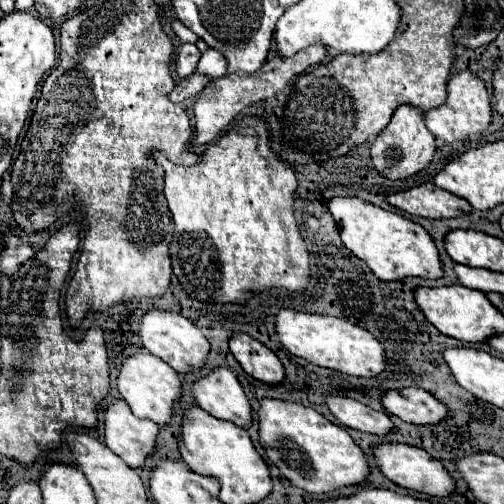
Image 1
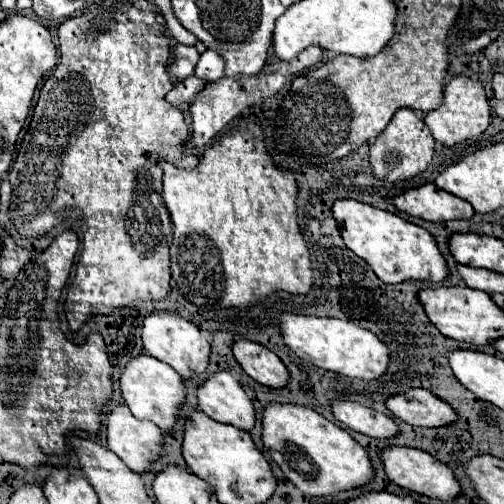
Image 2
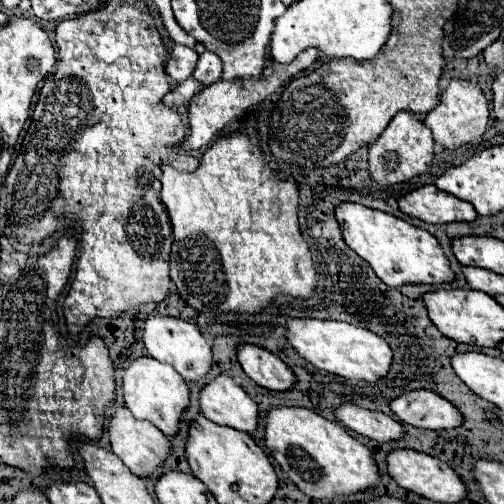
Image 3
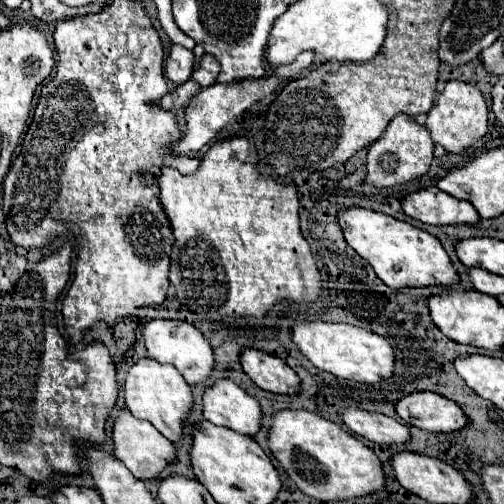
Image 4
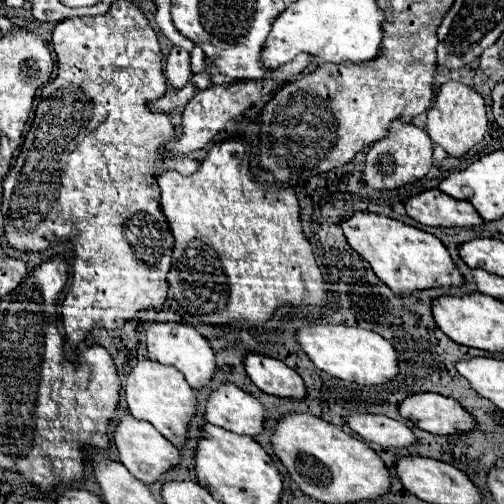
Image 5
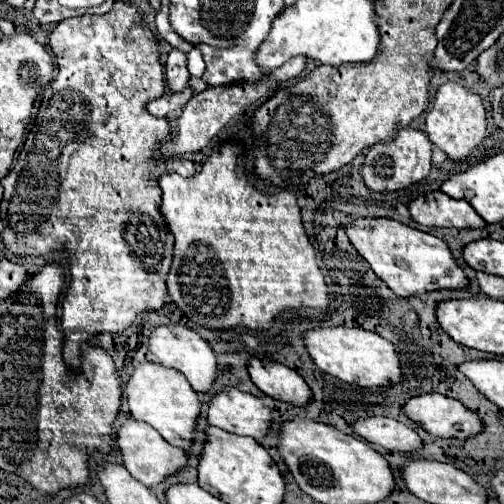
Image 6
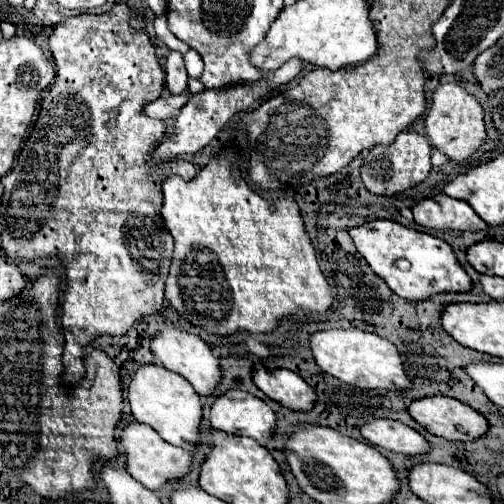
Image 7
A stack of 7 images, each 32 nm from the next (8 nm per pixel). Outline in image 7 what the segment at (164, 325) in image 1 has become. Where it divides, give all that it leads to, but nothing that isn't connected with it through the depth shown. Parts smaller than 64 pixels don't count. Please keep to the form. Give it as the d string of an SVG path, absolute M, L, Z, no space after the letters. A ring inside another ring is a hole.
M170 326L170 328L164 328L160 330L158 334L154 334L152 342L150 342L150 350L154 354L154 358L168 370L174 370L178 374L182 374L190 384L192 388L202 394L202 396L208 396L212 394L214 386L218 384L220 380L220 366L218 366L218 360L214 358L210 346L196 334L192 332L186 332L182 330L180 326Z

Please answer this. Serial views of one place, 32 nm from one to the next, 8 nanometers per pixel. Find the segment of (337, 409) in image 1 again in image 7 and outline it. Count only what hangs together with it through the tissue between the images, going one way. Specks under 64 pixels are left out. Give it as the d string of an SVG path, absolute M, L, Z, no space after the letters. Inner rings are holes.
M372 418L366 424L360 424L358 430L370 444L382 446L392 452L414 456L428 450L428 442L416 430L396 420Z

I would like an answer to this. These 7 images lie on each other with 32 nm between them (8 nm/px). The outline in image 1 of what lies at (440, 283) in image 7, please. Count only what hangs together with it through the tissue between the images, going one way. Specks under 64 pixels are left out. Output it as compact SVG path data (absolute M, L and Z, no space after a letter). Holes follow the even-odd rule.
M350 196L332 198L328 210L338 224L344 246L360 260L364 260L376 278L390 282L390 280L402 280L404 276L420 276L432 280L442 276L438 250L428 232L420 224L404 218L398 212L388 212L362 198L350 198Z

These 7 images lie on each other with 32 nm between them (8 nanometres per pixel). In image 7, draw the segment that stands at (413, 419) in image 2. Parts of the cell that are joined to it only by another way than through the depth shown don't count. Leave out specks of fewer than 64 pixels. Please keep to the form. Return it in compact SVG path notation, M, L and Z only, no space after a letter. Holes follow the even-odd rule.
M424 396L412 400L408 414L422 424L430 434L446 440L474 440L488 428L484 416L448 396Z

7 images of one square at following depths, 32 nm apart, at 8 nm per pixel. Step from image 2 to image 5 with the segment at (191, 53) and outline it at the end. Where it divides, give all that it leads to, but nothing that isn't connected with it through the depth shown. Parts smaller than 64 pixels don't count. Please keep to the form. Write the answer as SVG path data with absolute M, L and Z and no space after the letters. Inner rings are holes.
M172 48L166 58L166 78L174 88L182 88L192 76L190 70L190 52L182 48Z

